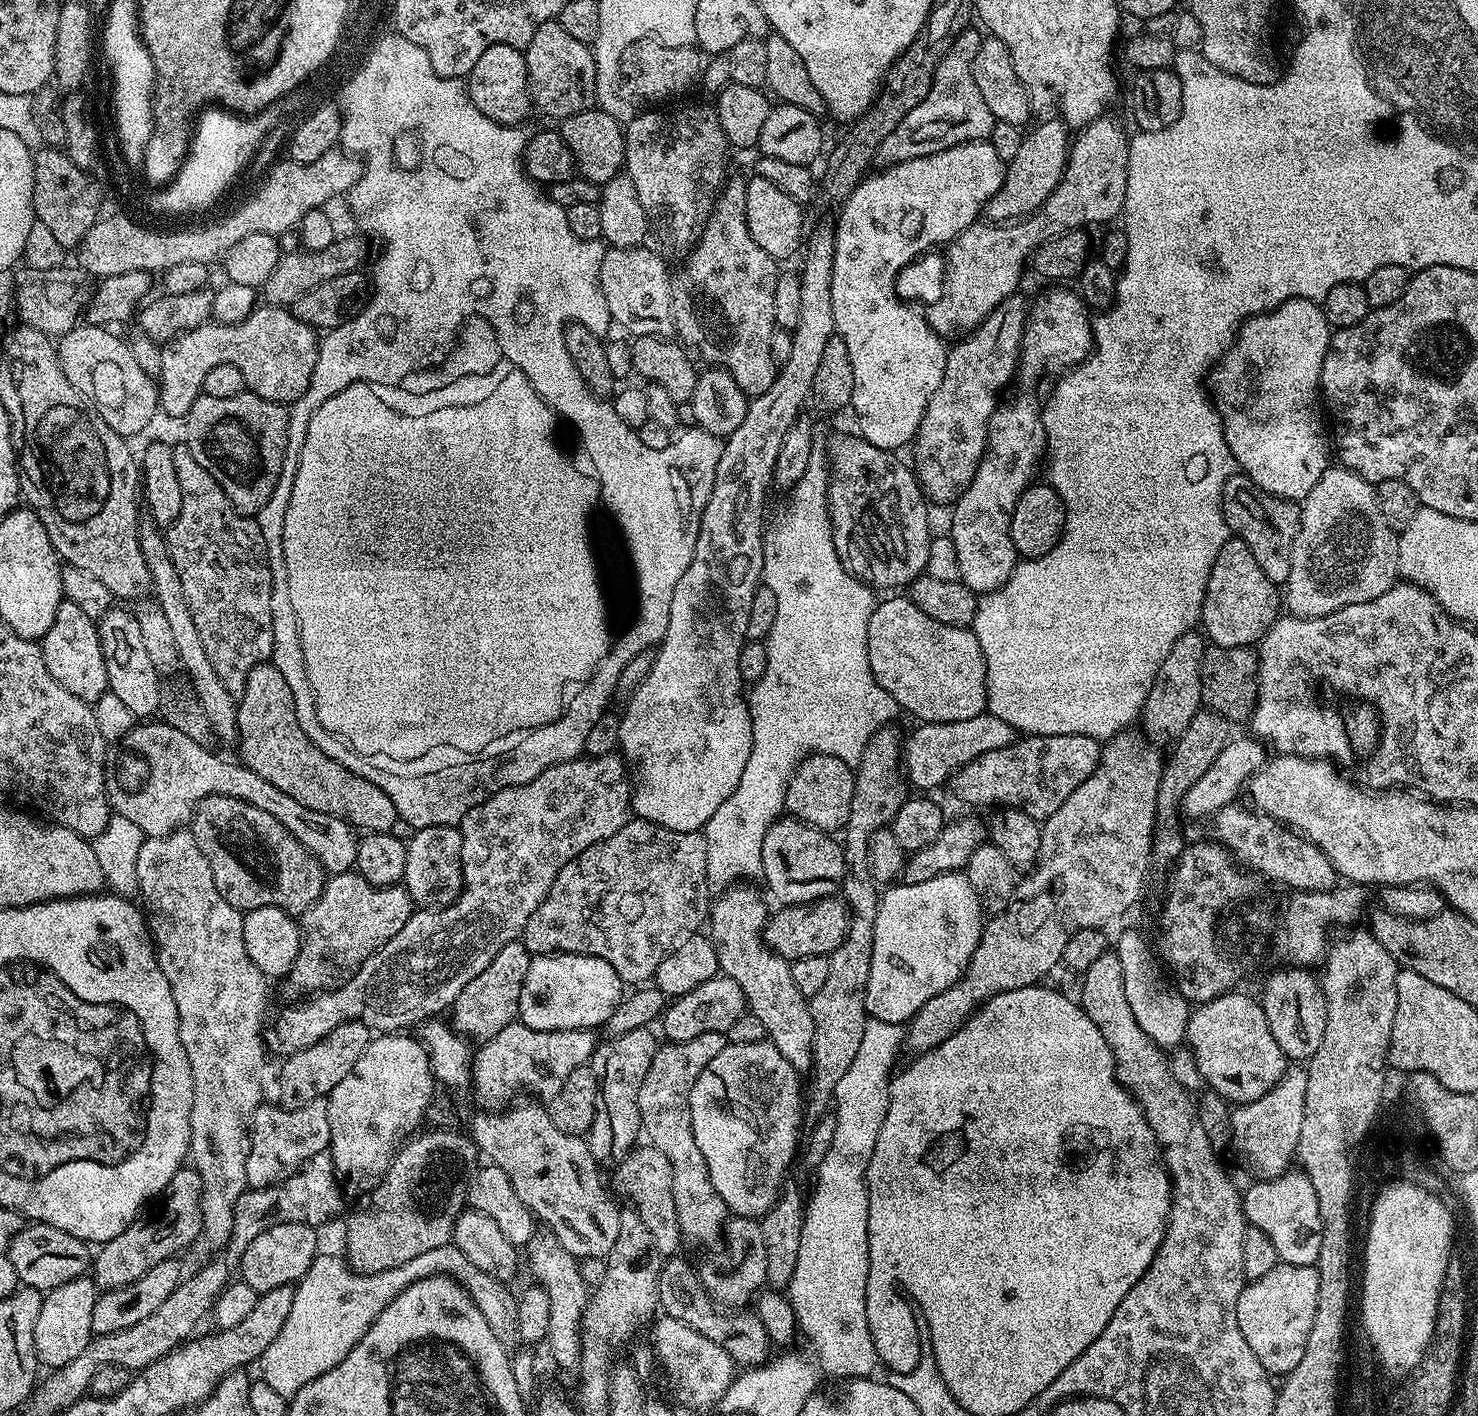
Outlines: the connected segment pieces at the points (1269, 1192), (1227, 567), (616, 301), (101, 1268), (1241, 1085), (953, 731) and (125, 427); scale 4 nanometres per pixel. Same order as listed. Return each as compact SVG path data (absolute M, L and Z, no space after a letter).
M1289 1170L1277 1179L1255 1183L1242 1192L1245 1221L1274 1242L1274 1250L1283 1263L1315 1265L1324 1223L1310 1178L1302 1170Z
M1230 538L1226 546L1218 550L1218 558L1214 558L1214 566L1206 582L1204 609L1200 612L1203 635L1217 648L1255 645L1281 611L1282 596L1276 592L1279 592L1277 585L1272 584L1266 574L1262 574L1262 566L1258 566L1254 554L1250 554L1250 546Z
M611 246L605 247L604 257L602 258L602 266L600 267L600 289L602 290L602 298L606 298L606 306L608 307L608 309L610 310L610 314L612 315L613 325L619 326L619 324L621 324L621 326L624 327L626 331L632 332L631 335L633 337L662 336L668 338L673 335L674 325L672 322L672 298L674 295L674 280L673 277L672 280L670 277L668 277L667 266L664 265L663 262L660 261L659 258L651 252L650 249L648 249L648 246L641 246L638 248L614 248Z
M191 1166L179 1168L170 1178L159 1197L151 1201L150 1206L133 1220L118 1238L99 1245L97 1254L90 1264L90 1275L96 1282L97 1289L121 1288L130 1282L138 1282L146 1270L154 1270L158 1262L166 1262L179 1257L183 1248L188 1248L197 1239L201 1239L202 1226L202 1178Z
M1240 991L1227 992L1199 1005L1188 1017L1186 1037L1205 1085L1232 1106L1249 1104L1274 1090L1290 1067L1288 1057L1270 1034L1263 1003Z
M987 710L980 716L966 718L966 722L921 723L916 727L920 728L906 736L902 744L902 771L907 783L916 790L932 790L928 788L947 785L956 771L974 762L974 758L990 754L990 750L1002 750L1015 744L1018 739L1015 728Z
M87 322L81 323L81 328L69 327L59 337L58 351L60 353L60 365L66 374L66 378L89 401L96 413L104 419L106 426L110 426L125 438L132 438L135 432L140 432L152 420L152 415L158 412L158 384L153 377L138 366L138 358L134 358L131 347L124 344L115 336L115 331L104 326L97 326Z

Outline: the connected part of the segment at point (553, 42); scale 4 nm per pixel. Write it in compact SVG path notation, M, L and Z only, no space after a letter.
M548 20L538 26L523 53L528 71L528 91L532 93L537 113L545 112L556 122L562 122L567 116L585 112L596 104L596 60L592 57L592 49L562 30L559 22Z

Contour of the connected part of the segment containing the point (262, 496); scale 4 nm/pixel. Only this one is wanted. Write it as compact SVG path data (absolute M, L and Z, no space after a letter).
M247 390L230 398L212 398L202 394L190 406L186 423L186 443L190 454L194 454L194 462L200 463L209 472L210 478L214 478L218 486L222 486L226 498L230 498L230 502L241 516L255 517L256 513L262 510L262 506L266 506L270 494L274 494L278 474L282 474L282 454L286 454L288 408Z

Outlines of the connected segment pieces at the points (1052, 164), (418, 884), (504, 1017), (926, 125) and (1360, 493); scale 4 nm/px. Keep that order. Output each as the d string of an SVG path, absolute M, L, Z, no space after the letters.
M1063 119L1044 120L1033 132L1024 137L1021 148L1013 160L1007 161L1004 169L1004 185L994 198L990 198L986 216L992 222L1015 222L1032 215L1048 200L1048 196L1058 186L1064 168L1068 164L1070 129Z
M430 826L418 828L411 833L412 840L407 841L406 870L404 871L403 887L417 905L436 904L447 906L460 894L464 887L462 874L462 838L459 827Z
M520 940L510 942L494 954L494 962L462 986L462 994L450 1009L450 1023L461 1036L472 1042L483 1042L494 1038L506 1026L510 1026L520 1015L518 1002L522 994L522 982L526 982L526 970L530 970L533 953Z
M969 26L962 34L958 34L950 50L946 50L942 62L938 62L938 70L934 74L930 94L926 94L926 98L918 102L918 106L914 106L914 110L910 110L910 114L906 114L906 118L902 118L902 122L898 122L898 126L894 126L894 131L883 140L878 153L881 165L901 164L907 160L922 158L947 148L953 148L959 144L969 144L972 140L988 140L991 137L997 120L994 114L990 114L986 102L982 102L982 94L978 94L978 86L974 86L974 74L972 73L972 63L978 55L981 39L981 29L976 26Z
M1346 467L1327 468L1322 478L1318 478L1318 486L1314 486L1300 504L1300 529L1290 558L1290 578L1286 585L1287 611L1305 620L1342 610L1342 606L1382 598L1382 594L1397 583L1399 571L1398 536L1386 526L1386 518L1382 518L1378 510L1374 485Z

